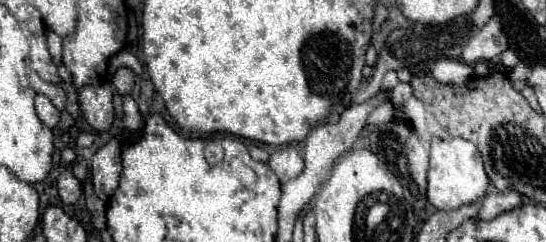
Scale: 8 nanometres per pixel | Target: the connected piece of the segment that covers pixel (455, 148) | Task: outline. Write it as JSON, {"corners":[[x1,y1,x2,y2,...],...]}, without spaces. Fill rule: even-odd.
{"corners":[[463,138,433,140,431,142,431,164,427,172,427,200,437,210,453,210,463,204,471,204,487,194,489,178,483,168,483,160,475,144]]}

